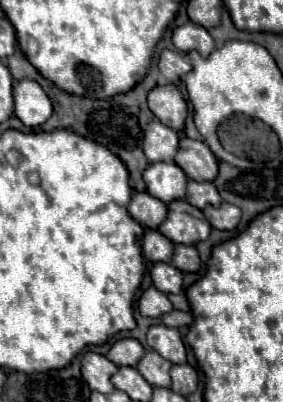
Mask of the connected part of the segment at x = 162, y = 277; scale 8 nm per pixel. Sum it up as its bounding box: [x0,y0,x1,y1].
[151,263,183,293]

